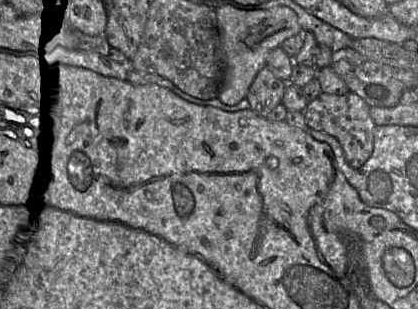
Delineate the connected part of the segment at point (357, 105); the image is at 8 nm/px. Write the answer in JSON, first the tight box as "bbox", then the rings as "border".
{"bbox":[303,91,376,169],"border":[[[351,91],[344,95],[322,93],[308,103],[303,114],[310,129],[335,137],[342,145],[349,165],[358,169],[370,158],[374,149],[373,131],[376,124],[370,116],[370,107],[364,99]]]}

